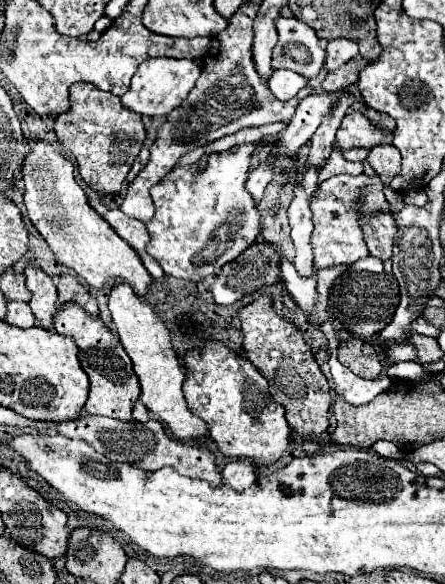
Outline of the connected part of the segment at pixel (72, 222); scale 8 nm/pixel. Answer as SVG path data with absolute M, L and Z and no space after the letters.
M34 143L24 161L22 173L24 173L24 185L26 185L24 187L24 205L28 211L28 217L30 217L32 225L38 229L38 233L46 239L52 253L56 255L56 263L76 271L78 277L82 281L86 281L88 287L92 287L92 289L102 289L108 281L118 279L118 281L128 283L138 295L142 295L142 297L148 295L148 291L152 287L152 275L146 271L146 267L142 265L136 251L124 239L120 239L118 233L90 207L86 193L74 179L74 165L66 157L62 157L52 145Z

